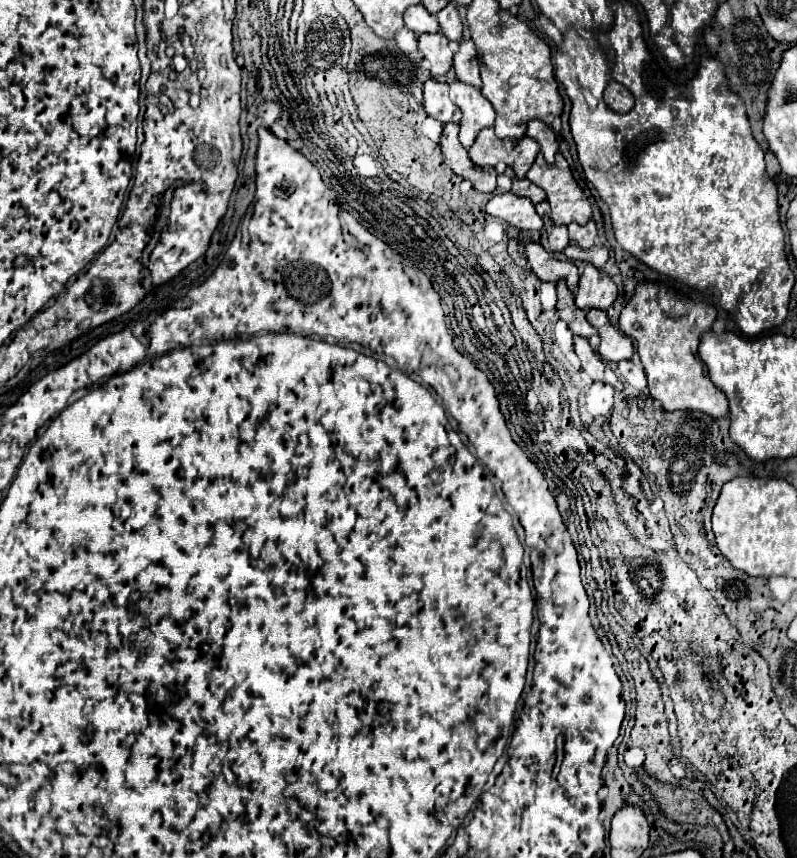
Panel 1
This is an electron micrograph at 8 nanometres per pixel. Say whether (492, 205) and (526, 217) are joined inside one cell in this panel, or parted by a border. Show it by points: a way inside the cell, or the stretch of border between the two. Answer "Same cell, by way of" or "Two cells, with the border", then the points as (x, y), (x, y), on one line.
Same cell, by way of (524, 213)

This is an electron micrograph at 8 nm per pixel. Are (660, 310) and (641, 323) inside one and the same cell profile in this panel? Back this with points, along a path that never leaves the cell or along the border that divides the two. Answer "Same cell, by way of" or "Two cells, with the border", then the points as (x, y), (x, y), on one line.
Same cell, by way of (651, 319)

